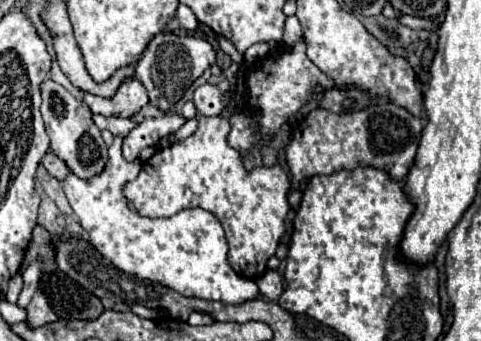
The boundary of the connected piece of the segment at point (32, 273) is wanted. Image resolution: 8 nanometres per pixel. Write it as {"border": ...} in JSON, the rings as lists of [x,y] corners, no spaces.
{"border":[[[40,259],[38,261],[34,261],[24,273],[22,273],[22,279],[24,279],[24,287],[22,287],[22,293],[20,293],[20,297],[18,297],[18,301],[16,301],[16,305],[18,307],[26,307],[28,303],[30,303],[30,299],[32,299],[32,295],[36,293],[36,289],[38,289],[38,281],[40,281]]]}

